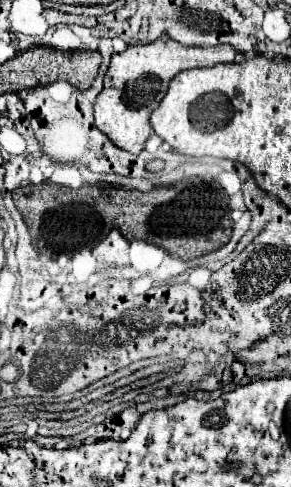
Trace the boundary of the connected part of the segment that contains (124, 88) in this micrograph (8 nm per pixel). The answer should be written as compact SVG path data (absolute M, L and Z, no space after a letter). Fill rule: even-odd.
M166 34L154 40L152 44L128 46L126 52L112 56L110 68L104 76L104 90L94 102L94 118L98 130L112 138L118 148L128 150L132 154L140 154L152 132L148 118L152 110L156 110L156 106L162 102L170 80L182 70L214 66L218 62L234 62L234 58L236 50L230 44L214 48L192 48L168 38Z

